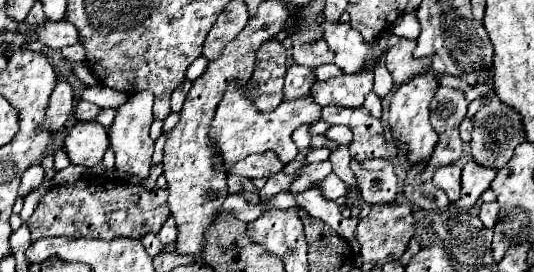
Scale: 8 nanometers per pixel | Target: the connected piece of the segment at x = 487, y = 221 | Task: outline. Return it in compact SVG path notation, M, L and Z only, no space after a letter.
M484 203L484 205L480 207L480 221L484 223L484 227L492 229L492 227L496 225L496 221L498 221L498 211L500 211L498 203Z

